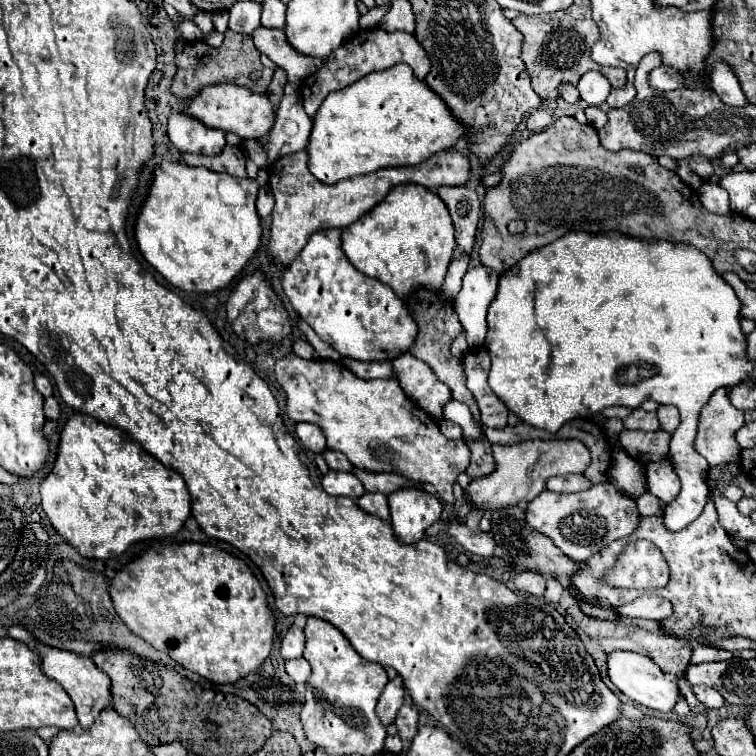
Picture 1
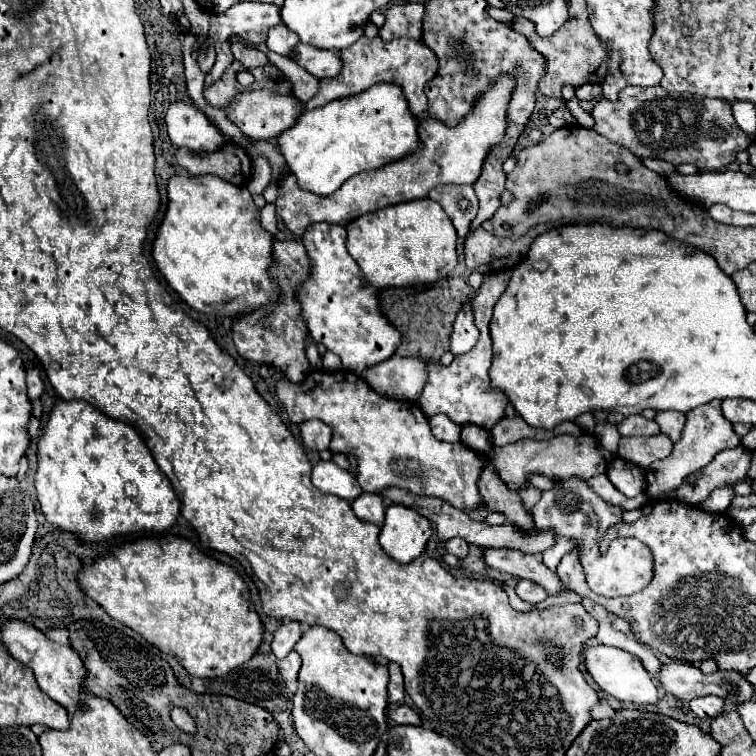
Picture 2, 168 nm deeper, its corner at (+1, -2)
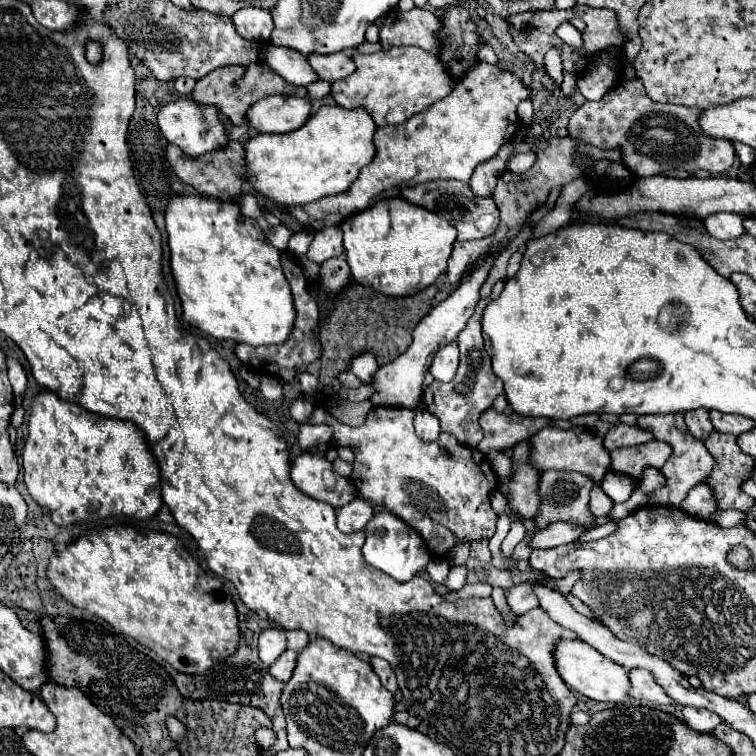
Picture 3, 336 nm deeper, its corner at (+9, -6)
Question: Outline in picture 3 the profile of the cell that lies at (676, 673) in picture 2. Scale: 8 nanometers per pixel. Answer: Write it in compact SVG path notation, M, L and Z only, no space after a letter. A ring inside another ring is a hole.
M631 670L631 698L651 704L673 704L661 686L655 684L653 676L647 670Z

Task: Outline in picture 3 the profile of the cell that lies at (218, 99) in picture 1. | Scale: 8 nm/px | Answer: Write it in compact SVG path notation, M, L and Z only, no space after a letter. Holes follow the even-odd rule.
M267 96L257 100L249 112L247 122L257 132L293 132L301 128L311 116L311 102L297 96Z

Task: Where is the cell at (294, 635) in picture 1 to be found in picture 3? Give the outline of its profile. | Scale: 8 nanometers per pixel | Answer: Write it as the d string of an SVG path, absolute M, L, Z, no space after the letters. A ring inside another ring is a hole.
M267 628L259 634L259 658L271 666L285 652L285 630L283 628Z

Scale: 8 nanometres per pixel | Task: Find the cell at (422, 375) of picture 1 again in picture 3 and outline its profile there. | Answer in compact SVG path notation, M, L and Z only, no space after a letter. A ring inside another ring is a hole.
M495 282L491 294L477 304L475 314L467 322L467 328L459 334L459 340L457 340L459 342L459 370L457 370L455 378L449 384L433 382L423 394L427 410L431 414L435 414L441 422L441 430L457 436L457 440L461 444L471 446L471 448L475 448L483 438L483 432L481 432L481 426L479 426L481 412L485 412L499 394L503 394L503 382L491 370L491 356L485 352L483 336L481 336L483 310L491 300L495 300L501 294L503 286L505 286L505 282ZM467 384L471 384L471 386L467 386Z

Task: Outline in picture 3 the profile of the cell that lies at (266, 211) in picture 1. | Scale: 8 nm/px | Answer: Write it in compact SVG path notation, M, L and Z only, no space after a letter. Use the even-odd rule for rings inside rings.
M275 226L275 228L271 228L271 230L267 232L267 240L269 240L275 248L279 248L281 252L287 250L289 236L291 236L291 232L289 232L285 226Z

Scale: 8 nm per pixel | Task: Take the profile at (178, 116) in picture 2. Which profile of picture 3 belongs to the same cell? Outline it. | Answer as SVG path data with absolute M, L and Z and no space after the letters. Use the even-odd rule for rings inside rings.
M179 98L175 102L165 104L159 110L157 124L159 124L163 136L171 144L177 144L189 156L201 156L205 152L219 150L229 142L227 130L225 130L225 118L221 118L221 112L211 104L199 104L189 98Z

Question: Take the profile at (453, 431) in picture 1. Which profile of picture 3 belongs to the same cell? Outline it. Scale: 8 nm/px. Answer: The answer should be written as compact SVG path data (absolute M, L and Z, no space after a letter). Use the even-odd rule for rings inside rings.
M419 406L415 410L415 432L421 440L427 440L427 442L437 440L441 434L439 420L431 412L427 412L425 406Z

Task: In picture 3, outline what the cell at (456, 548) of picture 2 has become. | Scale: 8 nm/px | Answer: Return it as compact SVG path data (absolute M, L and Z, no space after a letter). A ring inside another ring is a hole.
M451 566L449 576L443 580L443 588L451 590L451 592L459 592L465 586L465 578L467 578L465 566Z

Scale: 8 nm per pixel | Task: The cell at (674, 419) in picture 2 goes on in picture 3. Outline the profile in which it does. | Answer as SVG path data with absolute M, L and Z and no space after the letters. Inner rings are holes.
M683 414L637 416L637 426L641 426L643 430L649 430L655 436L655 440L667 442L667 444L673 446L673 454L671 454L671 458L667 460L667 464L661 470L661 474L665 476L665 486L663 486L663 490L655 490L655 494L651 494L649 504L657 504L657 506L679 506L681 500L687 496L687 492L693 486L701 484L709 476L709 472L711 472L711 468L715 464L713 456L709 454L709 450L703 446L701 440L697 440L697 438L693 438L689 434L689 430L685 426L685 420L683 420Z

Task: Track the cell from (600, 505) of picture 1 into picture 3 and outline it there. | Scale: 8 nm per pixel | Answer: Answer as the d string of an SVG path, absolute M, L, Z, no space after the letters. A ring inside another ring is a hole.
M547 470L541 474L539 484L539 496L541 496L541 512L535 516L535 524L545 528L551 522L577 522L583 526L591 526L595 516L589 512L589 492L593 488L593 482L589 476L571 472L571 470Z

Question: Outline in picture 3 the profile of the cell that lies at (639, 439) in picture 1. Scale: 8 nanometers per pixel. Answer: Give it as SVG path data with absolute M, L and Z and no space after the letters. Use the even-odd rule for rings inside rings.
M657 440L633 448L617 448L611 452L611 470L639 480L645 468L651 466L659 470L669 456L671 456L671 446Z

